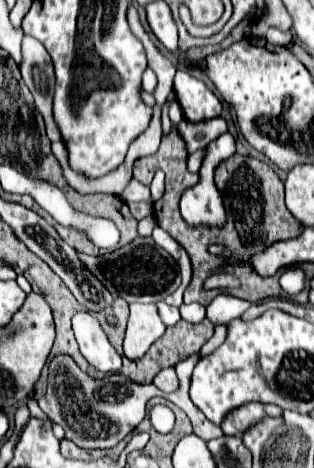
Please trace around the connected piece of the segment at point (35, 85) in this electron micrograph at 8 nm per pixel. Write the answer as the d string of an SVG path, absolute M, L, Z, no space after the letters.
M33 37L23 39L21 75L33 95L37 109L41 111L49 139L61 141L61 133L57 129L57 123L53 121L53 85L55 85L53 63L45 47Z

